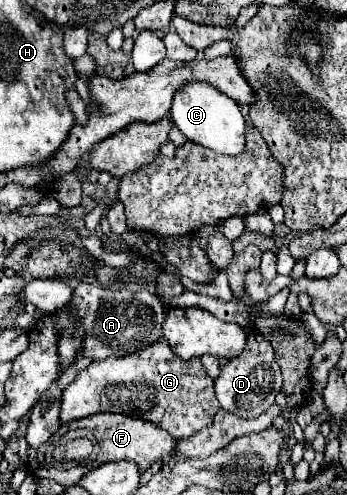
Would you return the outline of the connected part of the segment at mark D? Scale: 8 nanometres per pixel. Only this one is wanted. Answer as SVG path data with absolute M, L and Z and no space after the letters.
M252 331L248 335L244 353L240 353L240 357L236 357L236 359L230 359L222 367L222 371L214 383L216 383L216 397L226 411L230 411L242 419L260 417L274 403L274 397L282 389L280 365L276 361L276 353L272 349L270 341L262 333Z

